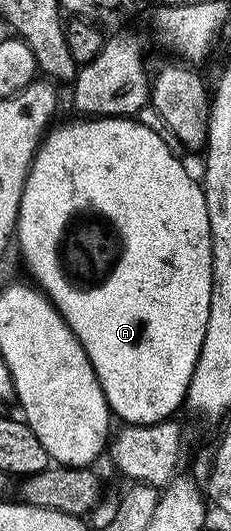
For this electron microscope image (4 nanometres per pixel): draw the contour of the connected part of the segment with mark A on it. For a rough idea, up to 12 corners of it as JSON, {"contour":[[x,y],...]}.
{"contour":[[129,118],[38,143],[29,277],[132,426],[186,401],[199,179]]}

